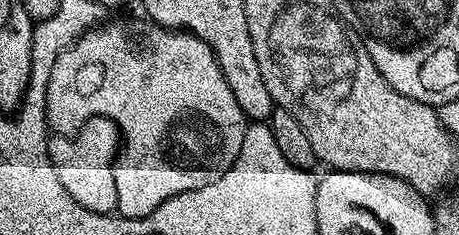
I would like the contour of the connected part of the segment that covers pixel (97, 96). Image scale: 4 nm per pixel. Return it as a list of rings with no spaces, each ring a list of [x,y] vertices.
[[[150,19],[142,20],[111,21],[108,25],[100,23],[95,28],[87,30],[68,49],[64,49],[57,63],[53,63],[53,75],[49,75],[49,87],[47,88],[47,127],[52,134],[78,134],[86,122],[93,118],[107,118],[119,125],[121,148],[115,163],[115,175],[119,196],[117,213],[120,217],[147,217],[171,197],[181,195],[185,191],[197,191],[201,187],[209,187],[217,183],[217,179],[221,179],[221,175],[225,175],[225,171],[233,167],[240,151],[243,150],[243,140],[249,124],[249,118],[241,111],[209,43],[205,43],[199,37],[194,37],[192,33],[166,29],[165,26],[157,25]]]

